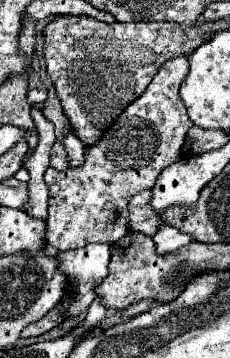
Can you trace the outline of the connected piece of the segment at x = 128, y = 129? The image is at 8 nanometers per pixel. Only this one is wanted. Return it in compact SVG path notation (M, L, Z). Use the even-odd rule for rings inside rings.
M184 56L168 60L160 72L154 76L152 84L146 88L146 92L134 100L120 116L118 120L104 132L102 140L96 146L86 148L86 160L80 168L68 168L64 172L56 172L54 168L48 168L44 174L44 182L50 190L48 200L48 222L46 222L46 242L54 246L60 252L82 248L90 242L104 242L104 244L116 244L116 240L124 238L130 230L128 226L128 200L146 188L152 188L156 184L156 176L160 172L178 162L182 158L182 146L188 128L192 128L192 120L186 114L186 106L178 94L180 84L184 76L188 74L188 60Z

